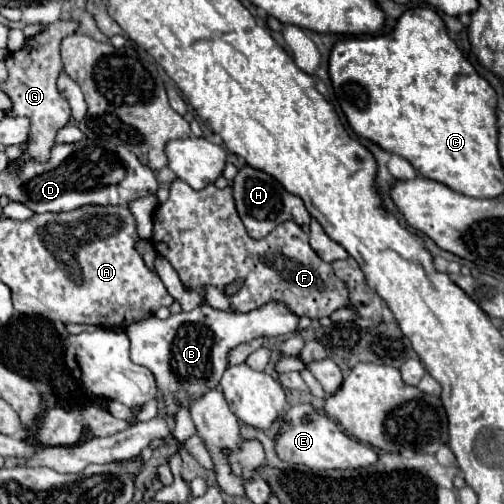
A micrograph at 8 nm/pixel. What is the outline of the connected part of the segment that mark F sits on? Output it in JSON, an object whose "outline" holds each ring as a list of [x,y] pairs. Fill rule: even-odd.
{"outline":[[[175,179],[171,183],[169,199],[161,205],[157,205],[153,213],[153,247],[173,265],[173,269],[179,273],[183,285],[191,287],[193,291],[199,291],[203,295],[203,285],[213,285],[223,291],[227,283],[231,283],[237,277],[245,279],[243,289],[229,297],[233,311],[237,313],[249,313],[257,307],[263,307],[263,303],[277,301],[285,303],[289,311],[295,315],[307,315],[309,319],[321,319],[325,315],[331,315],[335,309],[345,307],[347,301],[347,289],[345,285],[335,277],[329,263],[319,259],[319,255],[309,245],[309,235],[293,221],[285,221],[277,225],[267,237],[253,239],[247,235],[243,221],[237,215],[235,203],[233,203],[233,189],[227,185],[225,189],[219,189],[215,185],[209,185],[201,191],[191,189],[185,181]]]}

